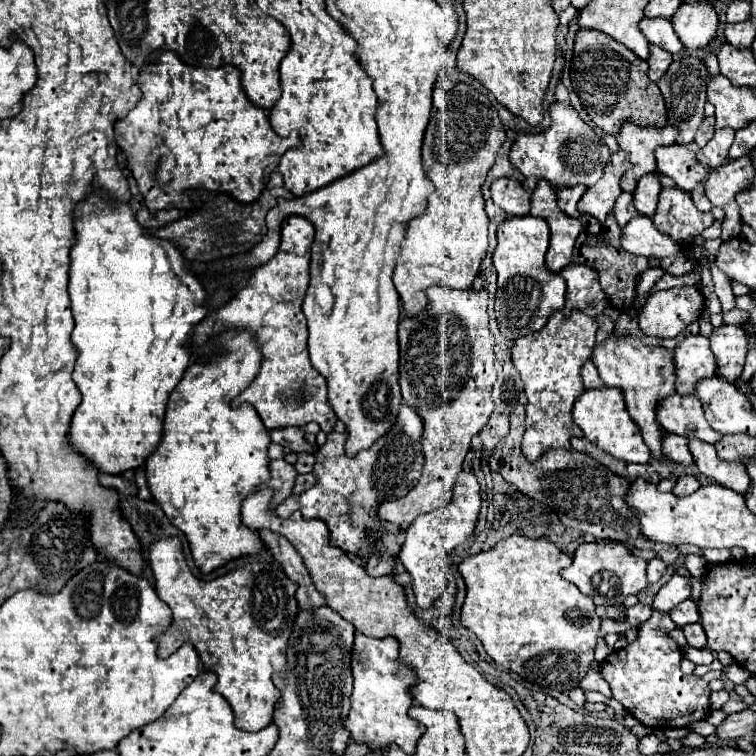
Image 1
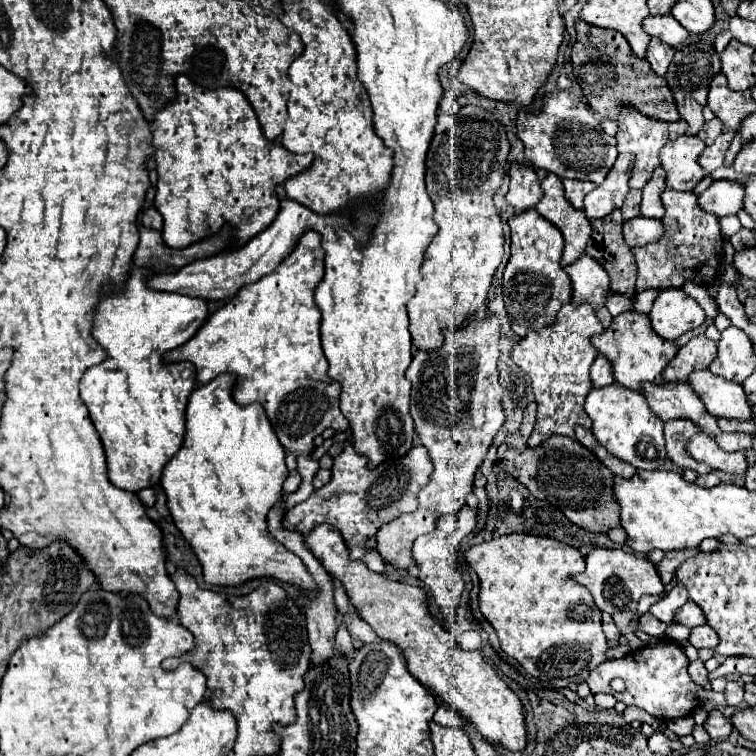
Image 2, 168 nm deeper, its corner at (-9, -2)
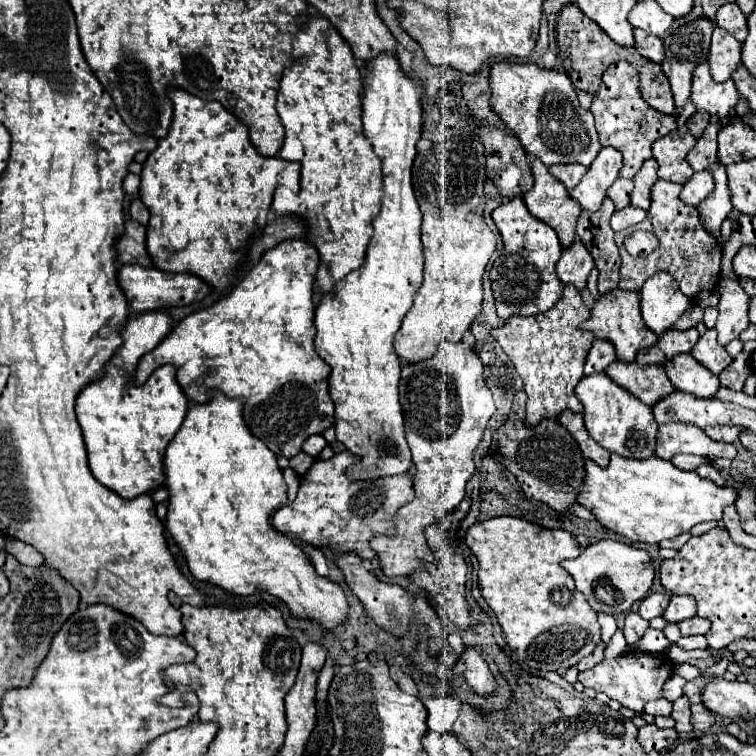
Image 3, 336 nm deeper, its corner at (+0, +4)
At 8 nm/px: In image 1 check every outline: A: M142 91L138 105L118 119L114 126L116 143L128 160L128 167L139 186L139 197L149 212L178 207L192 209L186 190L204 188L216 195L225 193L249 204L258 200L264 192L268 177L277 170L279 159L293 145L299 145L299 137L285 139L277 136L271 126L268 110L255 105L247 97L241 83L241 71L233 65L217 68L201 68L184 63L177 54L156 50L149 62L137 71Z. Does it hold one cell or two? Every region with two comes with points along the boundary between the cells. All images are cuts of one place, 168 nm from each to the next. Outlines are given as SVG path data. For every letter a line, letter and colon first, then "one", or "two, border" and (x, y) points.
A: one

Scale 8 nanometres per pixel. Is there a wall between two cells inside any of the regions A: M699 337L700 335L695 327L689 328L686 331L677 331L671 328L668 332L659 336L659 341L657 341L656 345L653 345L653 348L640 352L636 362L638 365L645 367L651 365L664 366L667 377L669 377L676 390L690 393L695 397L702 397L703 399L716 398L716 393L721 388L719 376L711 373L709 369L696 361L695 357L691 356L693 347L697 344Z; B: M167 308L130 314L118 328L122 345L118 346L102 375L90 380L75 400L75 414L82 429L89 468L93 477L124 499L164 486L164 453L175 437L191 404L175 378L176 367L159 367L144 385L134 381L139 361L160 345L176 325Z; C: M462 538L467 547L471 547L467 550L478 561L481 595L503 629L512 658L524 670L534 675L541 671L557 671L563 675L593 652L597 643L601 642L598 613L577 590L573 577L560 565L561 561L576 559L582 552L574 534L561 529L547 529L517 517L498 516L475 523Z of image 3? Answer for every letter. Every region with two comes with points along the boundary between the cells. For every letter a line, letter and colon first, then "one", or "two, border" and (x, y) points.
A: two, border (690, 354), (683, 352), (680, 355), (673, 356), (664, 365)
B: one
C: one

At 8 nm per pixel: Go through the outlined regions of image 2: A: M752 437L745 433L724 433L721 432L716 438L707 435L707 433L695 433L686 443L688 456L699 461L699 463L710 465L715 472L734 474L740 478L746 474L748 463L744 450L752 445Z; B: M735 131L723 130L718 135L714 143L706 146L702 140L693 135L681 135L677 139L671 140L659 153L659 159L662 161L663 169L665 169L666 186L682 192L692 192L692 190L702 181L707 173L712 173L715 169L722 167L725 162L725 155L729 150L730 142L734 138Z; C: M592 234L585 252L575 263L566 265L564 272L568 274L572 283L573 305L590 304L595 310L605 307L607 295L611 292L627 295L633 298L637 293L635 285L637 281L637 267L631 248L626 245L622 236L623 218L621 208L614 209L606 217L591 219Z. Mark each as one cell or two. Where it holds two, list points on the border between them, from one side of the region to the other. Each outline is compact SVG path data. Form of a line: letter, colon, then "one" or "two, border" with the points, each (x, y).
A: two, border (715, 438), (715, 442), (722, 449), (727, 451), (740, 450), (742, 452)
B: two, border (707, 146), (697, 157), (697, 163), (705, 173)
C: two, border (584, 252), (605, 270), (609, 277), (609, 288), (611, 291)

